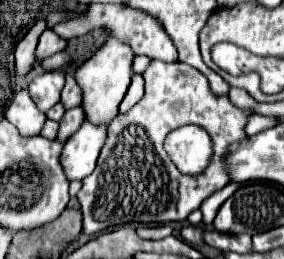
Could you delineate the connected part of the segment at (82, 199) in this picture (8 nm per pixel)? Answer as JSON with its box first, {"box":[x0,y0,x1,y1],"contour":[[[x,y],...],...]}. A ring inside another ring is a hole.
{"box":[78,60,248,236],"contour":[[[152,60],[142,72],[142,78],[146,82],[144,98],[130,112],[118,114],[108,124],[106,142],[98,156],[96,170],[82,180],[78,202],[84,224],[82,232],[88,236],[130,222],[164,224],[172,220],[186,220],[186,216],[198,210],[208,196],[230,182],[228,172],[224,170],[226,148],[246,136],[244,124],[248,114],[230,104],[226,96],[212,94],[204,74],[192,66],[182,62],[166,64]],[[187,124],[203,127],[214,144],[214,154],[208,168],[194,176],[182,174],[172,162],[168,162],[168,154],[162,148],[170,130]]]}

